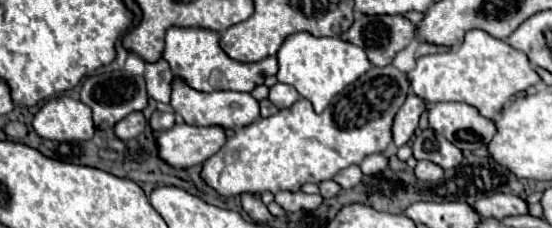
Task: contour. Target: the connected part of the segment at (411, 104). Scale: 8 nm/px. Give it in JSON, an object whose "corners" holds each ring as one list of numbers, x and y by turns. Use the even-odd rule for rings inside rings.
{"corners":[[410,92,404,106,400,108,400,112,394,118,392,134,394,134,396,146,404,146,414,136,418,120,424,110,426,110,426,102,420,96,416,96,414,92]]}

